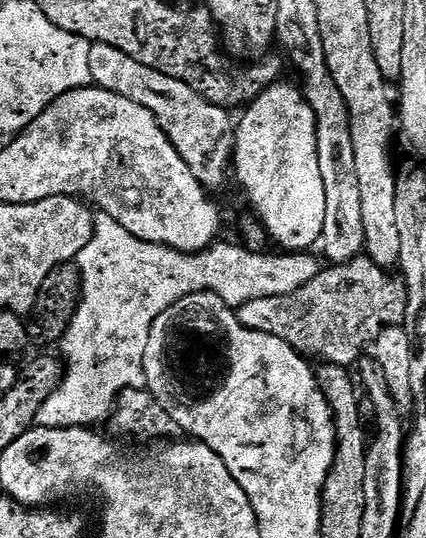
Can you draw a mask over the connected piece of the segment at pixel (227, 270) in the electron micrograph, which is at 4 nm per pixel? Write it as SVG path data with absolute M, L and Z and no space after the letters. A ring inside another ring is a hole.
M100 213L96 217L94 235L78 258L80 275L83 278L80 303L72 325L58 345L66 362L64 378L58 391L54 391L54 395L50 395L46 403L42 403L42 411L38 411L36 416L36 425L42 429L78 429L99 426L99 421L107 422L111 418L116 398L121 393L128 389L143 389L149 384L144 360L148 357L148 344L152 345L154 341L154 319L158 319L158 315L162 315L166 307L178 303L178 299L186 299L186 295L195 293L212 292L220 296L227 305L239 307L251 300L297 291L309 283L310 279L314 279L322 268L321 262L316 262L311 257L313 254L308 251L274 257L260 253L264 251L253 251L243 244L220 244L213 243L199 253L183 253L165 245L138 239L130 235L130 231L126 231L126 227L122 227L122 223L118 223L110 214Z

